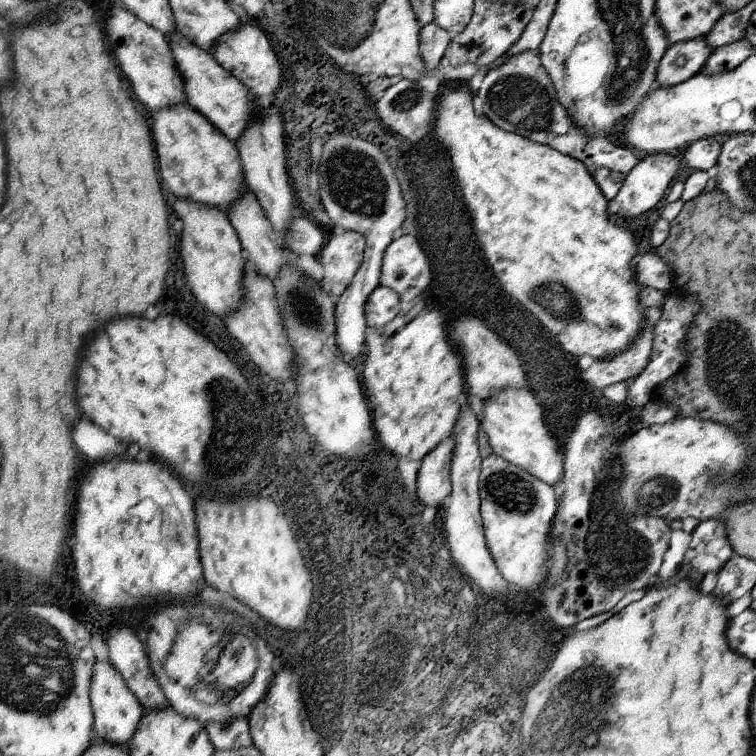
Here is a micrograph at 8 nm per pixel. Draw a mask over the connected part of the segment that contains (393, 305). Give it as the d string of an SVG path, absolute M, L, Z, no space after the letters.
M377 286L365 300L365 326L381 328L401 312L401 298L395 290Z

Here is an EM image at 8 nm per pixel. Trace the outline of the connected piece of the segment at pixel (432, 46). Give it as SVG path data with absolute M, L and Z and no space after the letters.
M435 22L421 28L421 32L419 32L419 56L429 72L439 66L439 60L443 58L443 52L449 46L449 42L451 42L451 36L443 28L439 28Z

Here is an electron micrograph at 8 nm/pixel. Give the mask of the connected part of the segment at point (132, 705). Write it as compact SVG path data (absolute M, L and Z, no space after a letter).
M99 662L93 666L93 678L91 678L91 710L93 710L93 740L95 742L107 742L107 744L119 744L129 746L131 738L135 736L139 722L143 718L143 706L135 698L135 694L127 688L123 676L115 670L109 662Z

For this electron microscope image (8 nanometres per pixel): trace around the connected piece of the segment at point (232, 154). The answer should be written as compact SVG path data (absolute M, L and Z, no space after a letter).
M177 104L163 112L151 110L149 114L151 136L155 136L155 152L159 152L159 176L163 176L167 190L173 196L213 204L225 212L227 204L231 204L243 188L235 146L187 104Z

